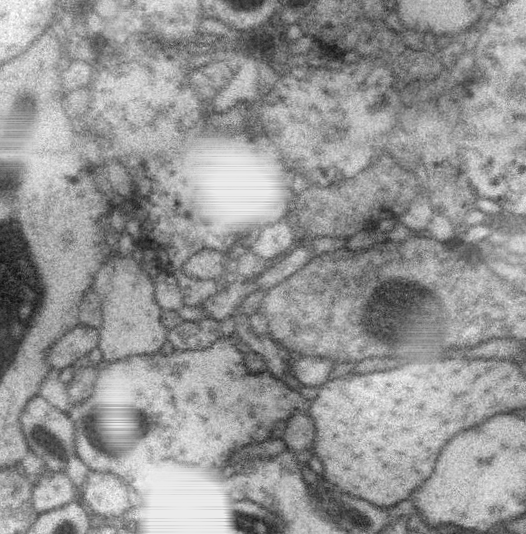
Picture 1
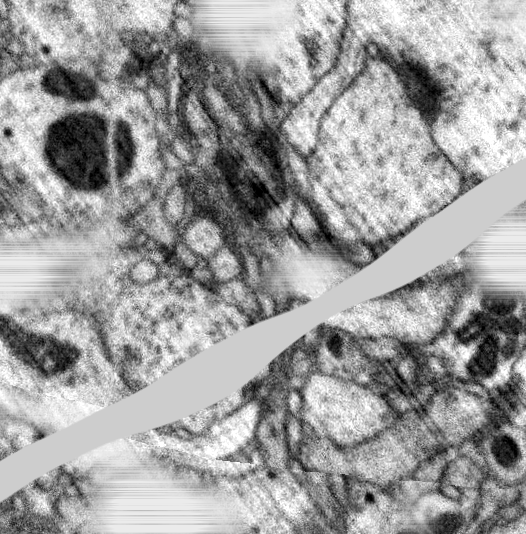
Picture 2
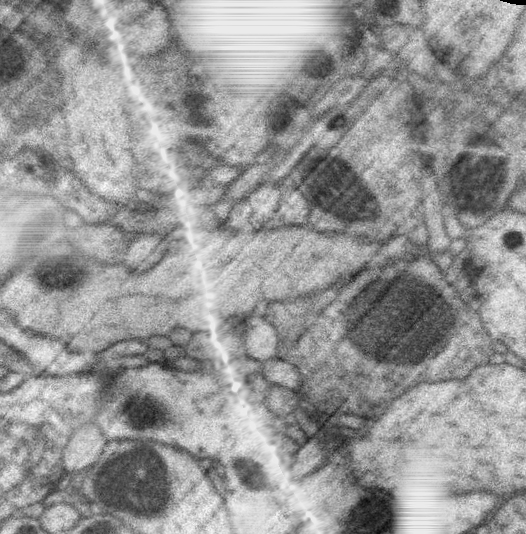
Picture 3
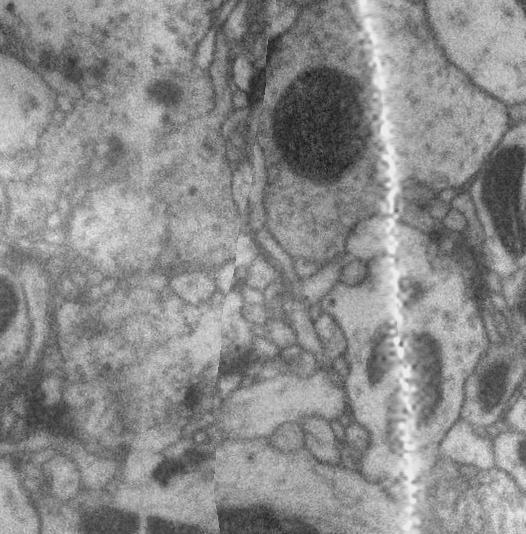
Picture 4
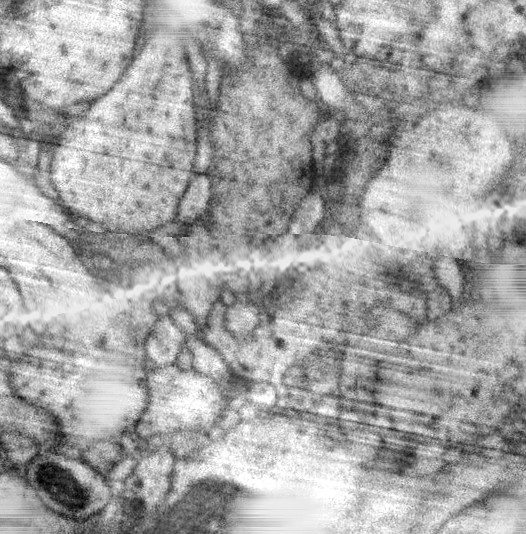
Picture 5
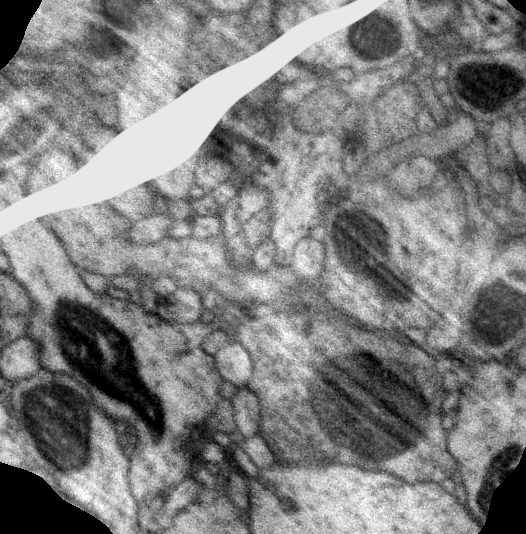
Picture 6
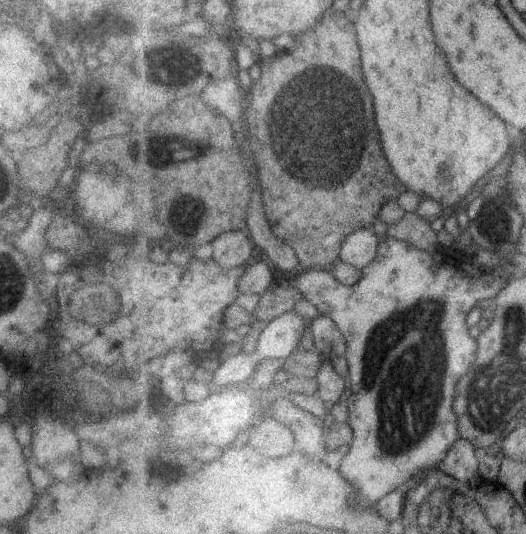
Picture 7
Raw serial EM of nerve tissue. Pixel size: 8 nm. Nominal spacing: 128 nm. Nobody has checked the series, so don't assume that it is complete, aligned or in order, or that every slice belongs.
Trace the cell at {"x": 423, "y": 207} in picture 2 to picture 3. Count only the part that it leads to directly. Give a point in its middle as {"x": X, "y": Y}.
{"x": 504, "y": 431}

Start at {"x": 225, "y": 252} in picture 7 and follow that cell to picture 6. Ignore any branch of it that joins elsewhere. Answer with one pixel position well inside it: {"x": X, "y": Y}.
{"x": 307, "y": 260}

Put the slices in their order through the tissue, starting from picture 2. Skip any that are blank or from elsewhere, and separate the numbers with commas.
2, 5, 1, 4, 7, 6, 3

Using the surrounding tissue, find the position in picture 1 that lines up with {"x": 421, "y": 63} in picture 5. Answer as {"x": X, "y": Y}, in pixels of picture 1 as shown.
{"x": 462, "y": 128}

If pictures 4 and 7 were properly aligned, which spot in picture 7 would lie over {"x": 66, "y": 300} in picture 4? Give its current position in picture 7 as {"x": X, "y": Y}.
{"x": 66, "y": 275}

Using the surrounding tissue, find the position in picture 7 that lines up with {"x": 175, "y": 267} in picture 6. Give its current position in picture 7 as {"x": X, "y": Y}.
{"x": 294, "y": 363}

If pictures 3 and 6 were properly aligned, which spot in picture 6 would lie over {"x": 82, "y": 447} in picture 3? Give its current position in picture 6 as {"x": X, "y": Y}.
{"x": 30, "y": 355}

